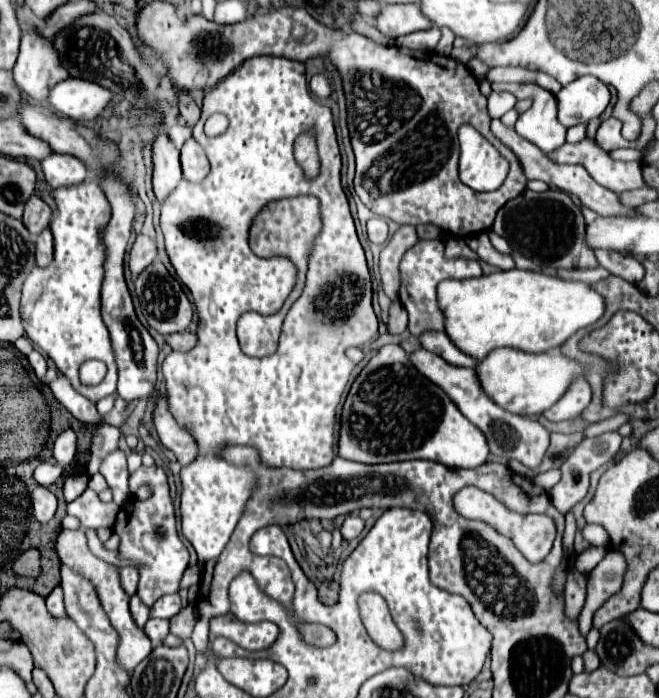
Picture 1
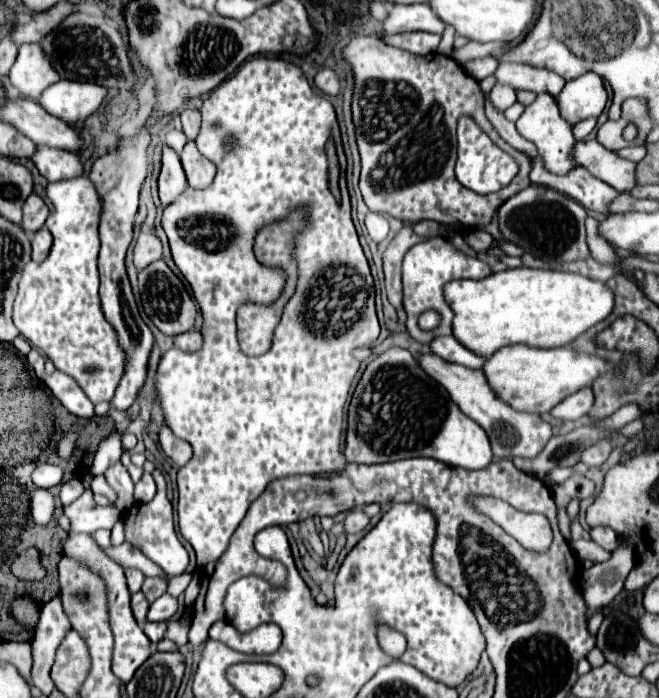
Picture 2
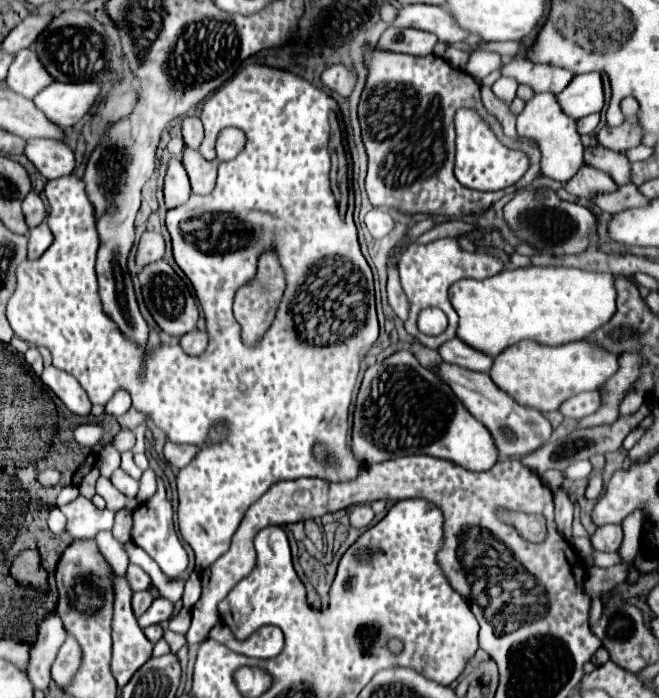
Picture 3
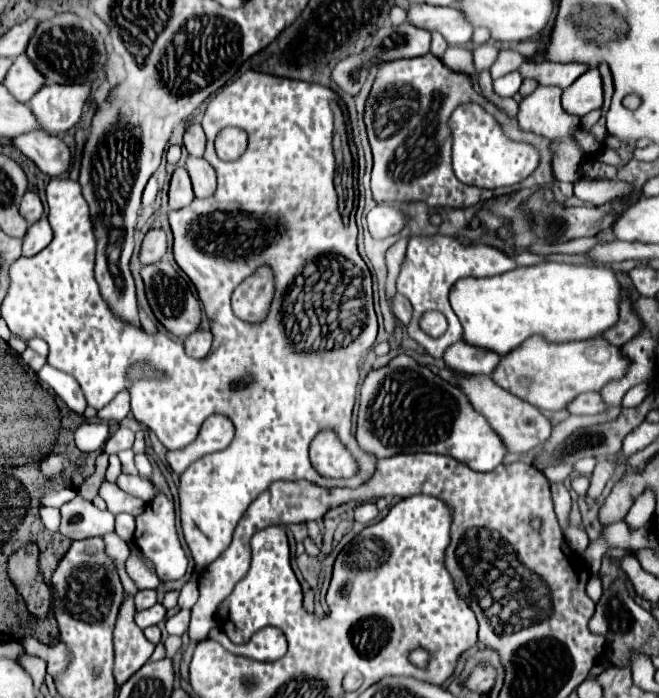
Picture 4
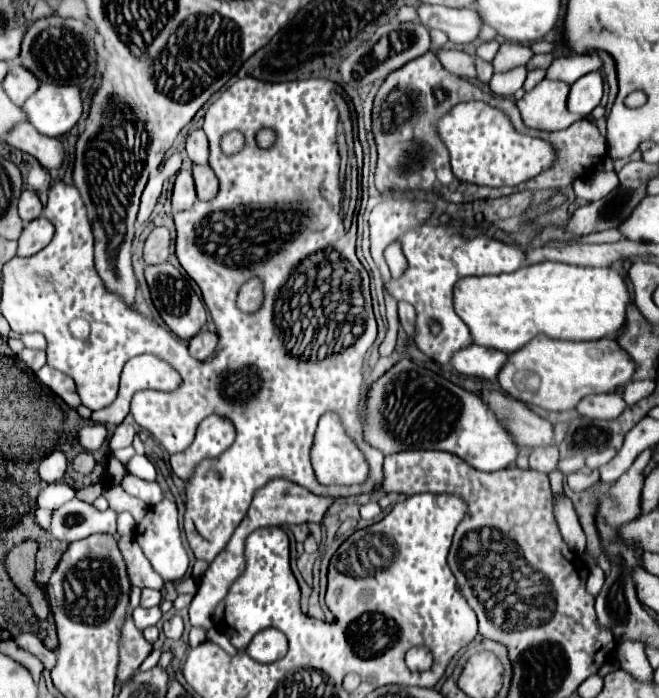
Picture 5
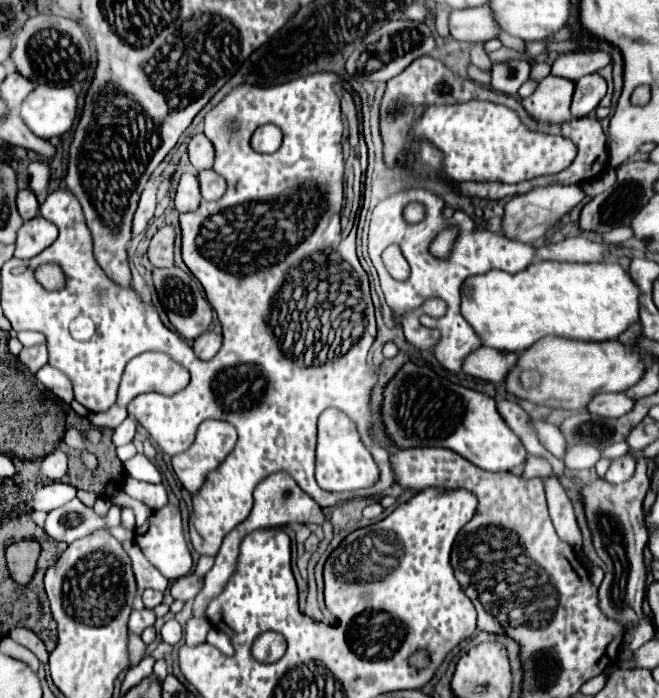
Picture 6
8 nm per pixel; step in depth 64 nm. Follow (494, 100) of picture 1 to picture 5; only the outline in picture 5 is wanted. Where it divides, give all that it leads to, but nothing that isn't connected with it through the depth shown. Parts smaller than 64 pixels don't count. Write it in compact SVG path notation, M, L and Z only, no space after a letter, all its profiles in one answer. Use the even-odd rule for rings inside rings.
M516 66L508 72L496 72L494 74L494 94L496 96L514 96L514 92L522 88L526 74L528 74L526 66Z

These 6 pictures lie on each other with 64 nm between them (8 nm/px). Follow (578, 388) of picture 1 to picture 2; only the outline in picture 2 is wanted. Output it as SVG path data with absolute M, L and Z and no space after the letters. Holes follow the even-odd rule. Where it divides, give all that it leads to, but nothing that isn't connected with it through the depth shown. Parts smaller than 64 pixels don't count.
M584 388L580 392L564 398L558 406L554 406L552 416L560 418L560 420L576 420L576 418L586 416L592 406L594 406L594 394L590 388Z

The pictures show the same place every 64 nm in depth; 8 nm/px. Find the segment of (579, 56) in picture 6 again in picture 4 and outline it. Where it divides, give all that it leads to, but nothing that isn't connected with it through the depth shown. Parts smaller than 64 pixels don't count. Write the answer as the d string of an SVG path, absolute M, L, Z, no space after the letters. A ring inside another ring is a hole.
M544 62L544 84L556 84L560 88L568 88L578 76L582 76L588 70L586 64L580 62L570 62L570 64L560 64L560 62Z

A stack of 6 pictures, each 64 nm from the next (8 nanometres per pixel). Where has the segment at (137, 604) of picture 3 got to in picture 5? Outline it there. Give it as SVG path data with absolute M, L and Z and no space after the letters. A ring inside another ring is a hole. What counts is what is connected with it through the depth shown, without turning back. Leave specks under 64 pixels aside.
M142 590L142 602L140 602L140 606L142 608L152 608L152 606L158 606L160 604L160 600L162 600L162 594L158 592L158 590Z

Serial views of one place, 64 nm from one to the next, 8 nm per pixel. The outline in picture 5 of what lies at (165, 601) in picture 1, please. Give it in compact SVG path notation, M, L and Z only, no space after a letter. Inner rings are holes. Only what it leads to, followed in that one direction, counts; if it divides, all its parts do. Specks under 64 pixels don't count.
M154 606L154 608L136 608L132 612L132 620L134 620L138 630L144 630L144 628L156 624L160 618L162 618L162 612L160 612L158 606Z

